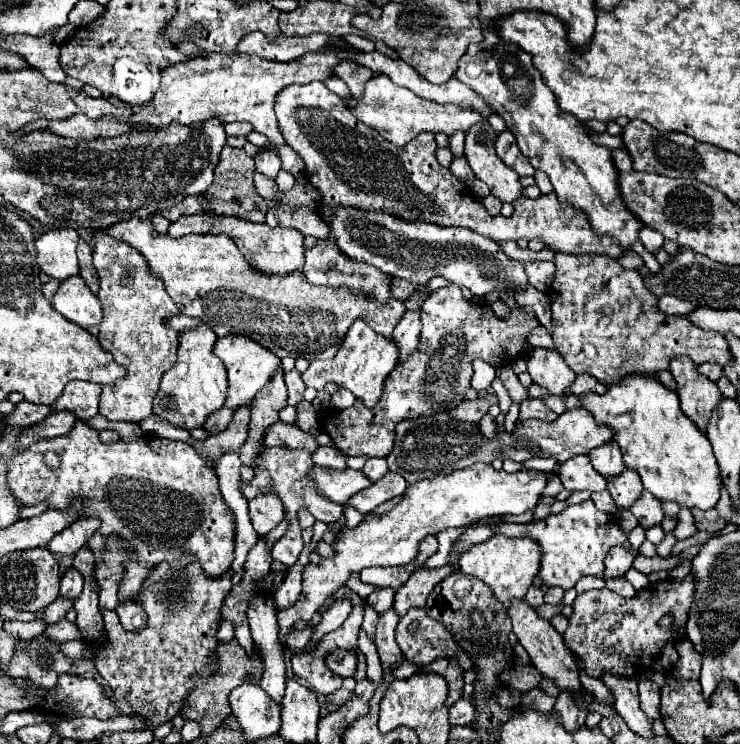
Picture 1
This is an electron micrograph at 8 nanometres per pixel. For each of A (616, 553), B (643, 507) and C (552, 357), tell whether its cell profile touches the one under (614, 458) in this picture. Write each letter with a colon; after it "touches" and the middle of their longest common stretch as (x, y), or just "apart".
A: apart
B: apart
C: apart

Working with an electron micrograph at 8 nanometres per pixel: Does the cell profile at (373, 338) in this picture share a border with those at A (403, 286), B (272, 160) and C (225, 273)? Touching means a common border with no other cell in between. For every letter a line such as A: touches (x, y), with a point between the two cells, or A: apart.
A: apart
B: apart
C: touches (346, 334)

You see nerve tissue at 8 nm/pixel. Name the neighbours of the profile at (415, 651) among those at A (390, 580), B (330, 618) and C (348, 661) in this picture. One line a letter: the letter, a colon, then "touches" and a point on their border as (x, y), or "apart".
A: apart
B: apart
C: apart

